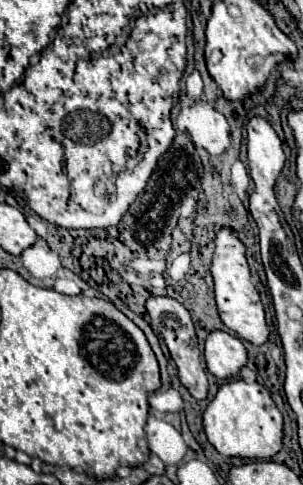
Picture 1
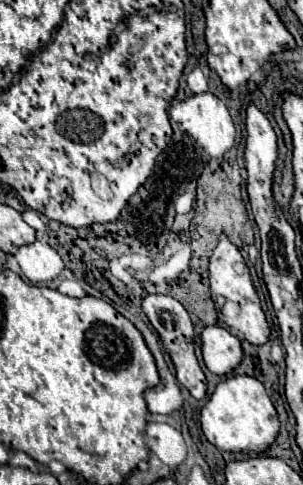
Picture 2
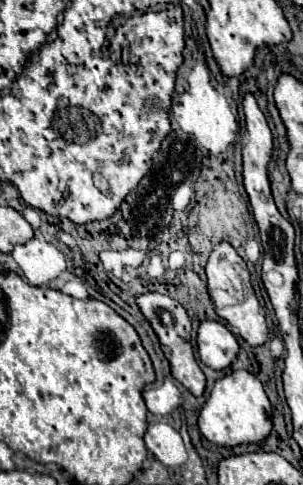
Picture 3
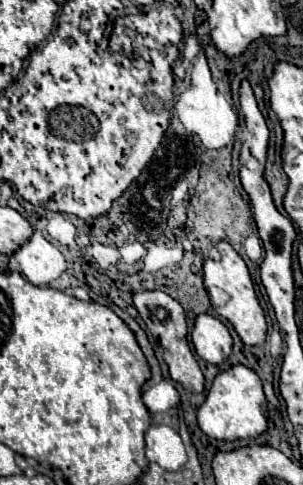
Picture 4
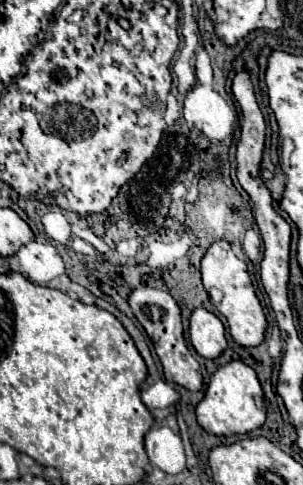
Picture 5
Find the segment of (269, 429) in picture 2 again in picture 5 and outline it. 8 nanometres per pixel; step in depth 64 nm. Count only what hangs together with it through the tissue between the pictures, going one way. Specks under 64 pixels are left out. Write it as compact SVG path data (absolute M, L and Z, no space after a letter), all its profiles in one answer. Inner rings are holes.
M232 360L224 366L218 366L210 376L204 398L196 406L196 418L206 432L216 436L248 434L260 428L266 420L266 406L254 368L250 368L242 360Z

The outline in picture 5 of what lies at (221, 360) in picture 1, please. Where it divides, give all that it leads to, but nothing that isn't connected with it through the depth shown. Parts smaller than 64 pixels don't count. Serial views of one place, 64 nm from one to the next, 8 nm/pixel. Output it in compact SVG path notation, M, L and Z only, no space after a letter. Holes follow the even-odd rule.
M194 308L190 314L190 342L204 358L216 358L226 348L224 324L206 308Z

